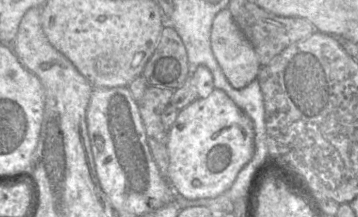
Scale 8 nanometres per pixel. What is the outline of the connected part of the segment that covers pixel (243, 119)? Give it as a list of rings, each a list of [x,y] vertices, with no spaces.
[[[213,89],[206,98],[197,99],[179,111],[168,130],[169,166],[167,181],[185,199],[215,198],[228,190],[239,171],[254,154],[254,128],[250,118],[222,90]]]

